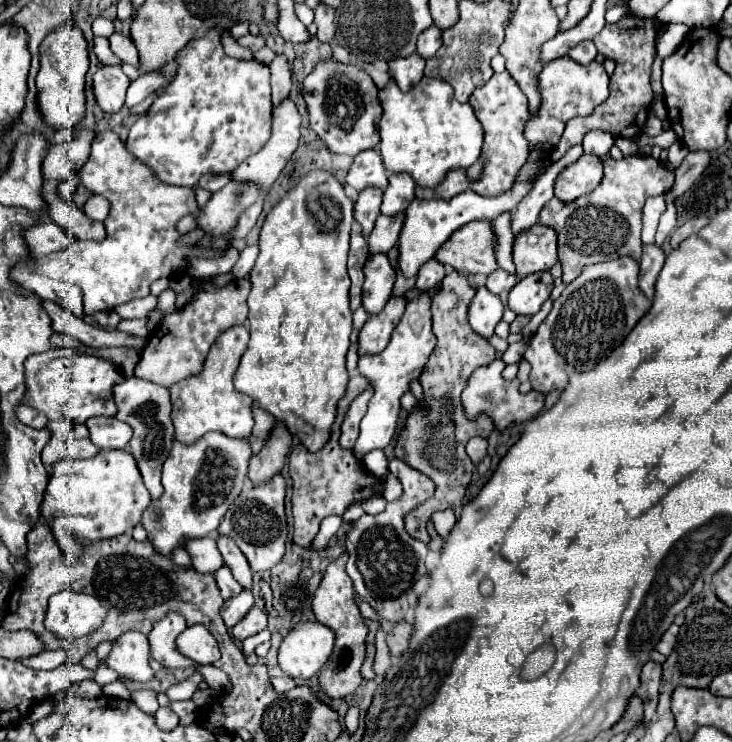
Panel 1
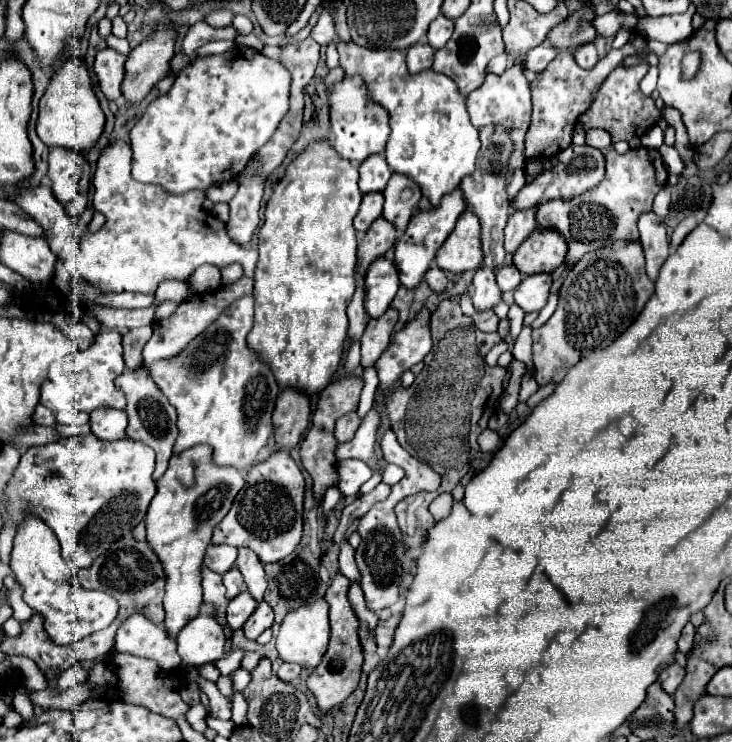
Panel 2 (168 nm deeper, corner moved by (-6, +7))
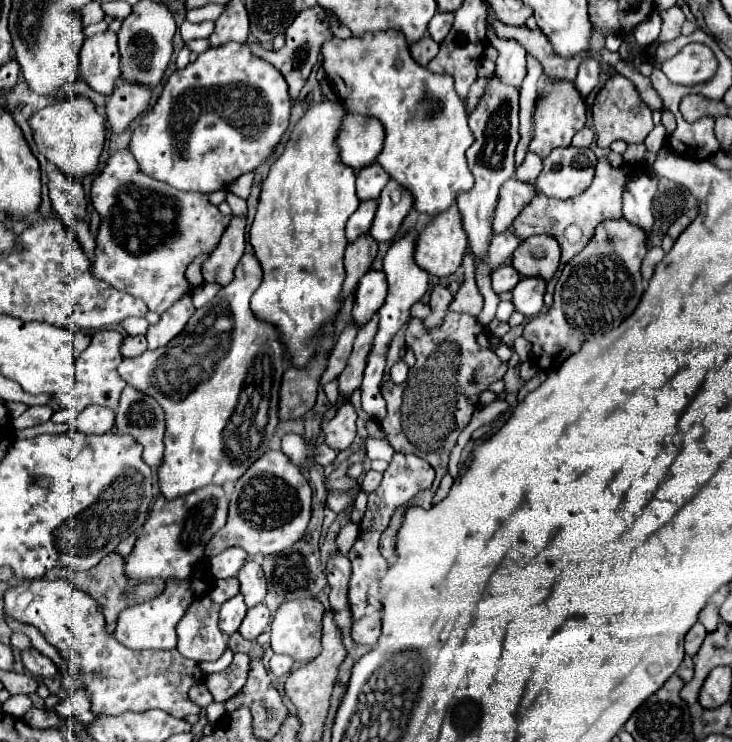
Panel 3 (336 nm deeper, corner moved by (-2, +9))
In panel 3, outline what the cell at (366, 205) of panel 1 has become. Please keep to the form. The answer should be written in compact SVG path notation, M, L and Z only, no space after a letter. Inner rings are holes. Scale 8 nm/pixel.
M362 201L356 213L346 223L346 237L350 243L358 239L362 233L368 233L374 215L376 215L376 201Z

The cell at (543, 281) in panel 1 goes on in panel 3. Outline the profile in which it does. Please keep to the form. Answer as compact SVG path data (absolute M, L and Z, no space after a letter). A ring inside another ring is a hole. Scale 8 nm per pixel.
M522 277L520 283L512 289L514 309L526 317L532 317L544 307L546 281L538 277Z

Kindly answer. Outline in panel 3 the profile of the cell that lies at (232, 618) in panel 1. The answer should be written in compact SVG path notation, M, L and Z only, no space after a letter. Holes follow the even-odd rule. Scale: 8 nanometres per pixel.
M236 595L234 599L226 601L220 607L220 629L222 629L222 633L226 633L226 635L236 633L244 615L246 615L246 611L248 611L248 607L244 605L242 595Z

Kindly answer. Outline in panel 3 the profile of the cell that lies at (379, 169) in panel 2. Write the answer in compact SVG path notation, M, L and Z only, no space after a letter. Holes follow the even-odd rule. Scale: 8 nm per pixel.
M372 163L366 169L360 169L356 175L356 195L360 201L368 201L368 199L378 199L382 189L386 187L390 175L378 165Z

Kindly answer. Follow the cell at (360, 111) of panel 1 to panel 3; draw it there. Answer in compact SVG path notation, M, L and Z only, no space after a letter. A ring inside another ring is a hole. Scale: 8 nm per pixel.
M344 119L338 135L340 157L352 169L372 165L382 151L384 129L378 119Z

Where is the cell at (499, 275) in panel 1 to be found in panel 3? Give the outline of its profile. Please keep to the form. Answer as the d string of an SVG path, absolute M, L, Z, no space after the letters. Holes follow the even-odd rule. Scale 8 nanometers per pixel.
M510 263L498 267L498 269L492 273L492 287L494 287L494 291L496 291L498 295L504 293L504 291L512 291L518 281L520 281L520 275L518 275L518 271L516 271Z

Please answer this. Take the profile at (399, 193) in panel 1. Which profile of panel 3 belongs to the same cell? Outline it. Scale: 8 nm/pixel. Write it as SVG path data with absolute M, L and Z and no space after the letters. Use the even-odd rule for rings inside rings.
M390 179L388 185L384 187L380 199L378 199L378 211L376 211L374 223L370 227L370 235L376 241L390 241L390 239L394 239L396 231L400 229L400 225L402 225L404 217L408 215L408 211L412 209L412 205L414 205L414 201L412 201L410 191ZM394 189L398 189L402 193L398 203L390 201L390 193Z

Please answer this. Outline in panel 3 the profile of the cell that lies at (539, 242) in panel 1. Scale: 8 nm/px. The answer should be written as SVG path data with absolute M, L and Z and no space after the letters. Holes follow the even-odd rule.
M548 235L528 237L514 251L512 265L522 277L542 277L550 281L560 265L560 245Z

